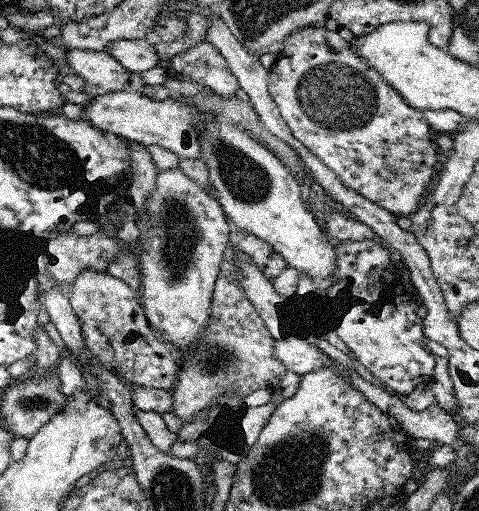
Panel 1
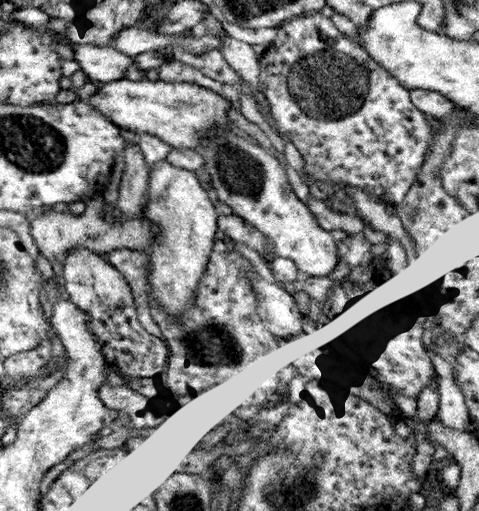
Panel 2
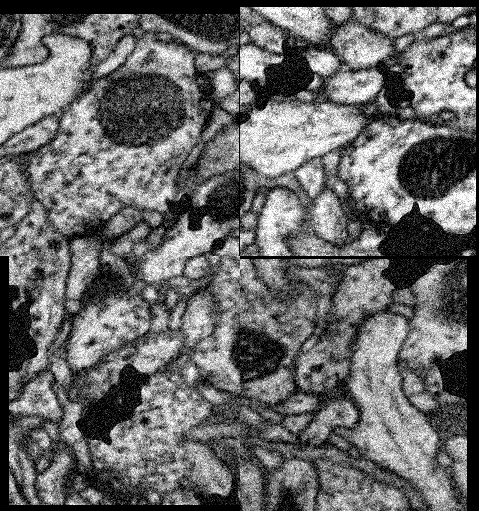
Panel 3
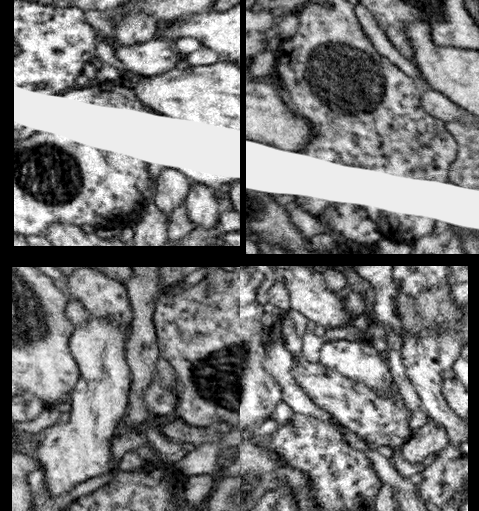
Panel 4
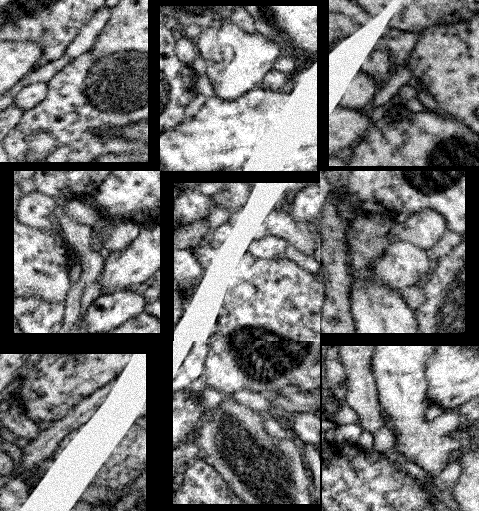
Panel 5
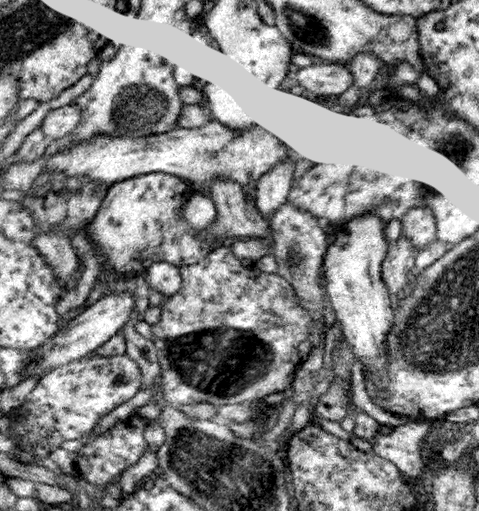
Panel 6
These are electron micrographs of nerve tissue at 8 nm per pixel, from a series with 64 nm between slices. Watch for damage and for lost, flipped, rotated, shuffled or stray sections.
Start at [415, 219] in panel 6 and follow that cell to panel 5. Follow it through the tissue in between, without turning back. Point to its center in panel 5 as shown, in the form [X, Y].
[424, 230]

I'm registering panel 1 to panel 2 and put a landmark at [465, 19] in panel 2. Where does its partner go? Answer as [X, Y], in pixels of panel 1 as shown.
[478, 39]

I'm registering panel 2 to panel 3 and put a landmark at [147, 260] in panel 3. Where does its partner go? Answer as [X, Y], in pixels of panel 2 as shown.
[334, 259]

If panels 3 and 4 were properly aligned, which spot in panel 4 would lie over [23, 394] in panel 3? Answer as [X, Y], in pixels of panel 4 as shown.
[447, 432]

